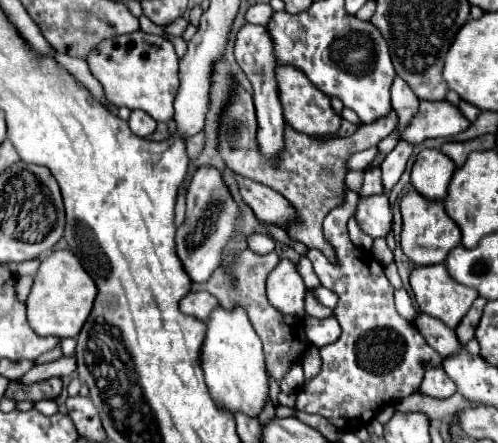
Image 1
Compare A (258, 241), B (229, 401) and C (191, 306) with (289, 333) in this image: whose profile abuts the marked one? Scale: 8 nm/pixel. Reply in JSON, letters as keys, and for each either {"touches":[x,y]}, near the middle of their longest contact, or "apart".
{"A":{"touches":[259,254]},"B":{"touches":[255,333]},"C":{"touches":[209,293]}}

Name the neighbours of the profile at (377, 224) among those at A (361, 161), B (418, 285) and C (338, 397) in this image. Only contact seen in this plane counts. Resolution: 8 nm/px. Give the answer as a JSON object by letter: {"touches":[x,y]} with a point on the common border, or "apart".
{"A":"apart","B":"apart","C":{"touches":[355,206]}}

